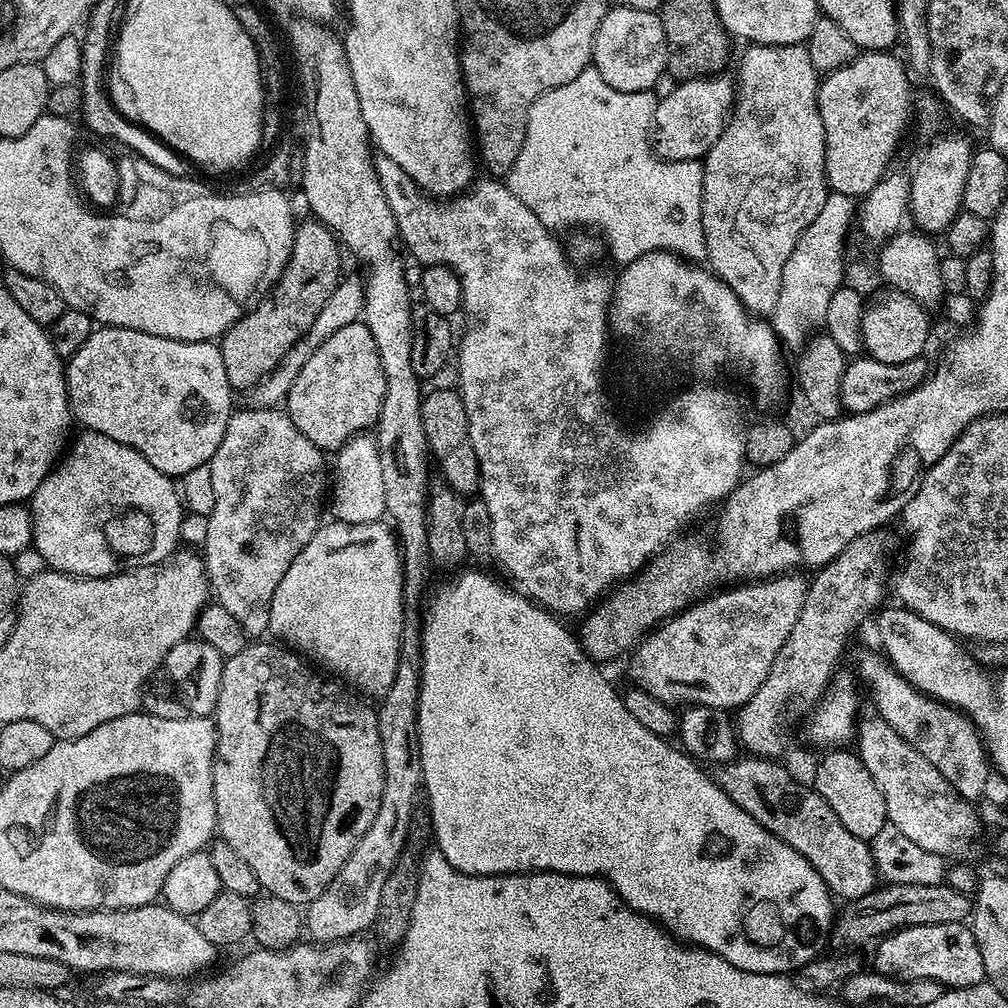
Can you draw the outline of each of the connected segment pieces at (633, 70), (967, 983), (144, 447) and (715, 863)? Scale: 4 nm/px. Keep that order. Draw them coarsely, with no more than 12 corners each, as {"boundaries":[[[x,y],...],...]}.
{"boundaries":[[[609,7],[592,64],[614,90],[655,89],[668,43],[655,11]],[[901,928],[875,948],[874,968],[948,990],[976,984],[978,950],[948,932]],[[97,327],[77,425],[173,478],[234,411],[219,343]],[[427,597],[416,733],[465,876],[603,877],[738,970],[818,870],[547,608]]]}

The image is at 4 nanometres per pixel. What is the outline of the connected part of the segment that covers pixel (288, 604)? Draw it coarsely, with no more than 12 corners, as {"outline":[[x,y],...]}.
{"outline":[[329,523],[290,562],[268,632],[365,697],[398,670],[402,549]]}

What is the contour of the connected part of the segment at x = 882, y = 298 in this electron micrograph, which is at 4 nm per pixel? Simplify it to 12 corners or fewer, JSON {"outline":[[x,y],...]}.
{"outline":[[885,287],[862,314],[864,352],[921,359],[929,309]]}

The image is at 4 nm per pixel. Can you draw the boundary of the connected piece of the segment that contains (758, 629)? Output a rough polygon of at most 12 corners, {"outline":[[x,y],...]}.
{"outline":[[803,575],[697,599],[637,643],[629,681],[739,710],[798,622]]}

